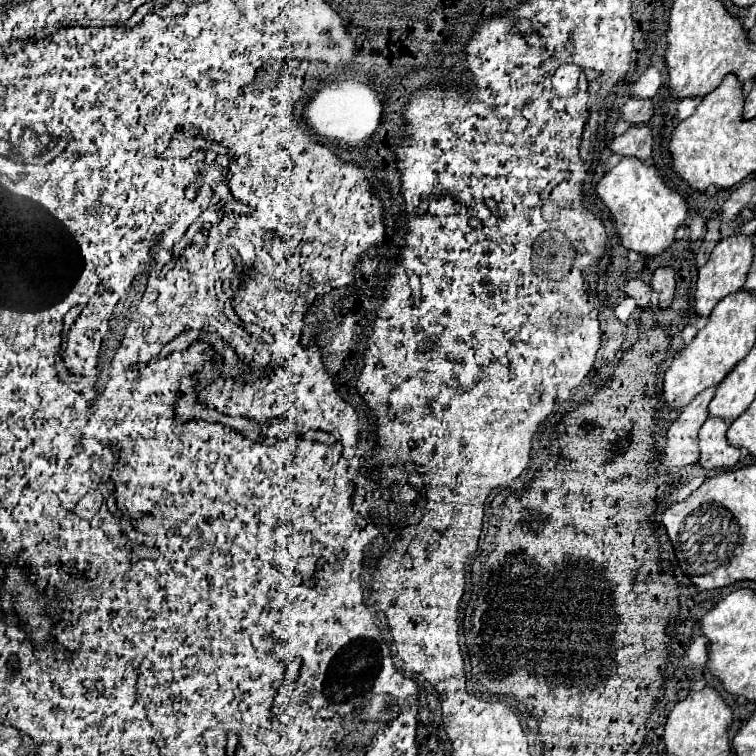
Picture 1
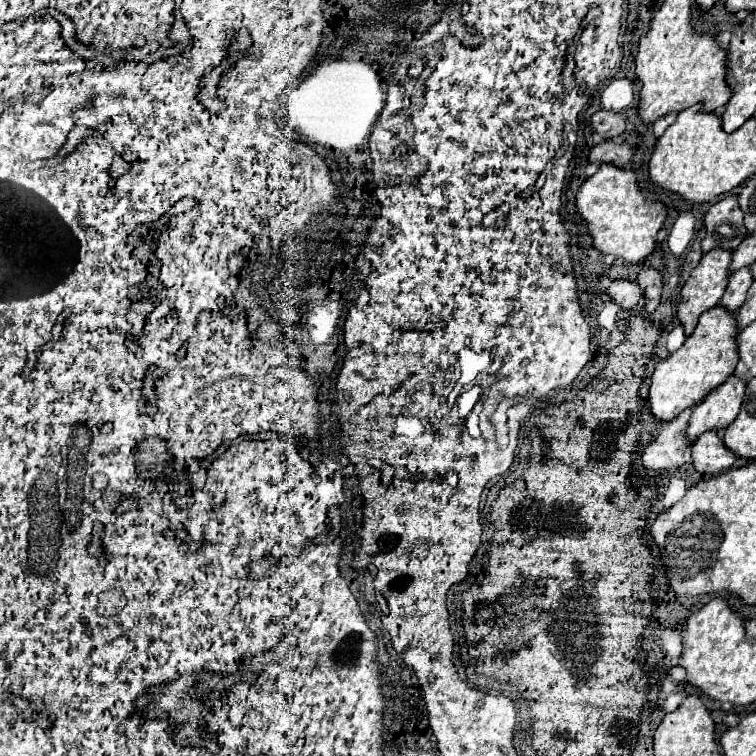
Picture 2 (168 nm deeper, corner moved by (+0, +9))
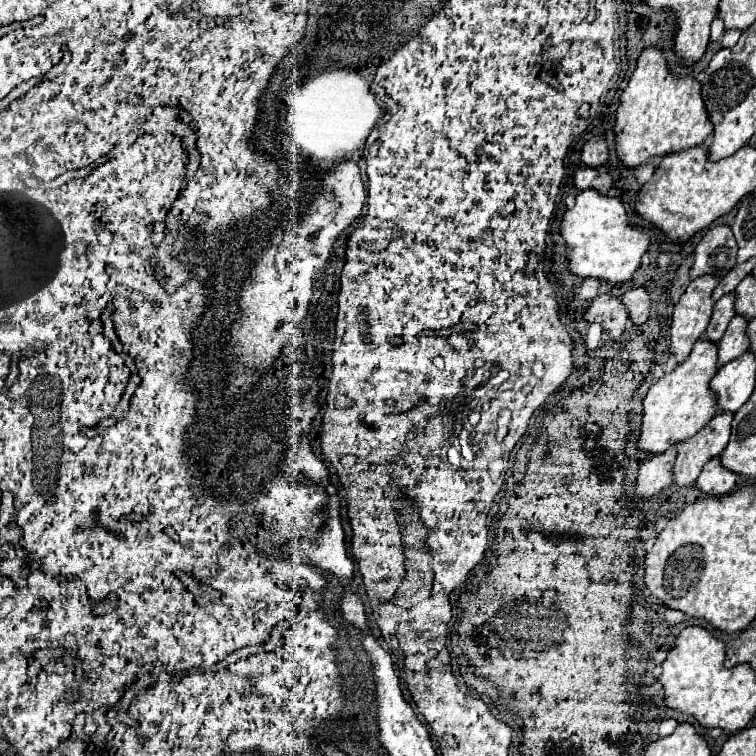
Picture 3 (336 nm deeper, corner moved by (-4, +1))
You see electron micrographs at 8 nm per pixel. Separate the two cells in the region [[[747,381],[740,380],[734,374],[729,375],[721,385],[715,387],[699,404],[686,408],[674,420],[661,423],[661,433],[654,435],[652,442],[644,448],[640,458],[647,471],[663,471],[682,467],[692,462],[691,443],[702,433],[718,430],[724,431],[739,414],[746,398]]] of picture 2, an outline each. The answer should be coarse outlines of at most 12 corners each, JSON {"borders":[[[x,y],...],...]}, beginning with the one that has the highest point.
{"borders":[[[734,374],[692,406],[687,437],[724,431],[747,381]],[[692,411],[661,423],[640,458],[647,471],[692,462]]]}

